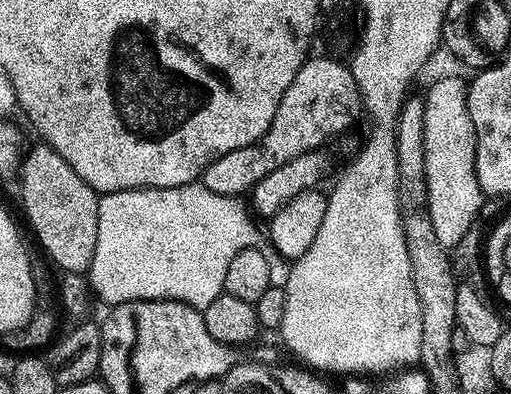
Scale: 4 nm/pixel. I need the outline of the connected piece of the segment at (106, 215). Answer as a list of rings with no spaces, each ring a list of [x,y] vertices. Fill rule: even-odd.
[[[200,181],[181,187],[139,187],[137,191],[101,194],[98,245],[90,268],[90,286],[95,298],[107,305],[139,299],[173,299],[197,309],[210,305],[214,297],[224,294],[226,265],[230,265],[234,253],[242,253],[247,247],[260,247],[262,243],[262,231],[256,228],[253,212],[240,201],[234,195],[210,193]]]

